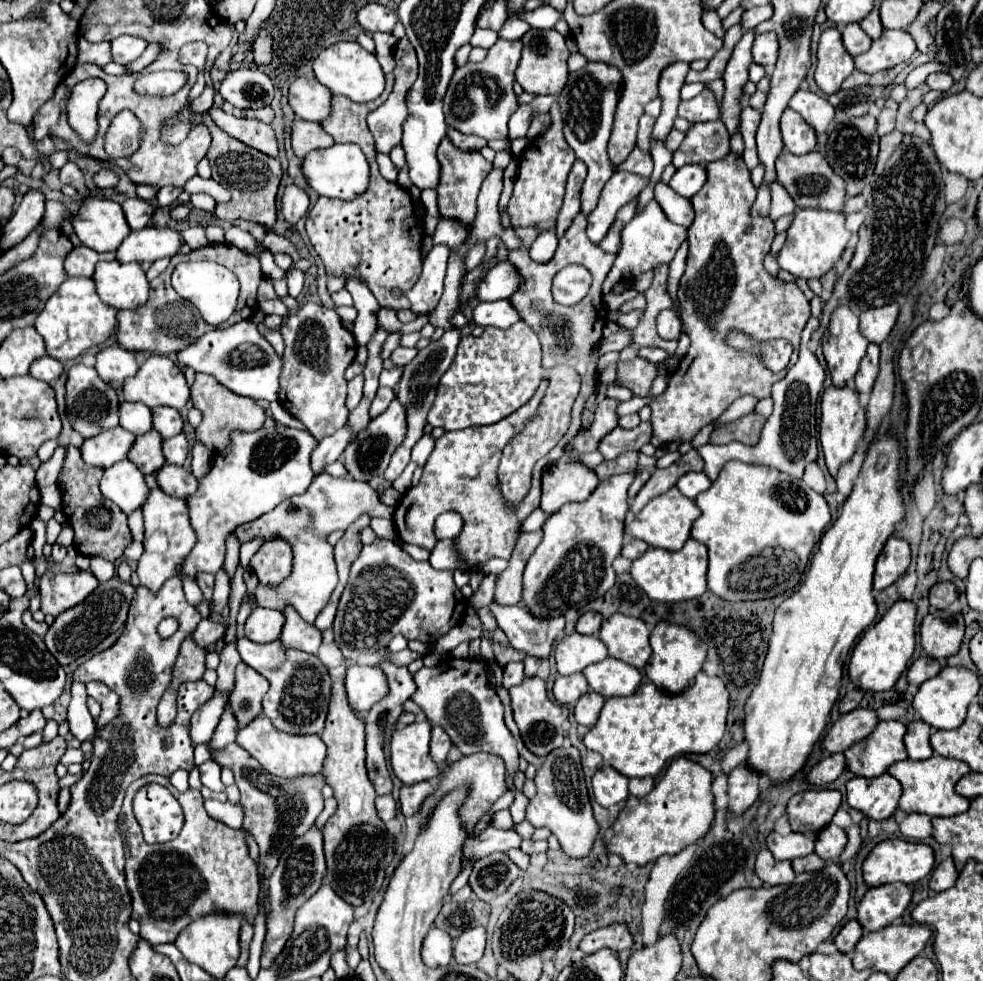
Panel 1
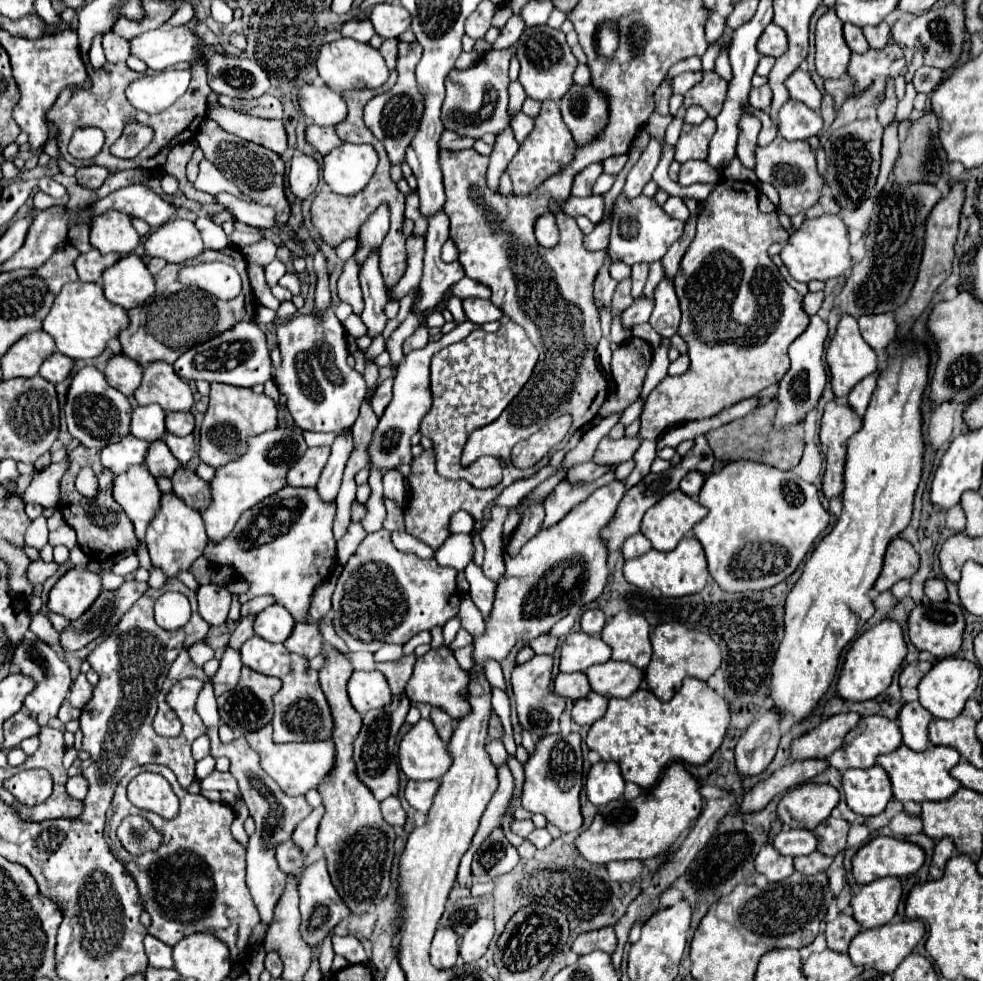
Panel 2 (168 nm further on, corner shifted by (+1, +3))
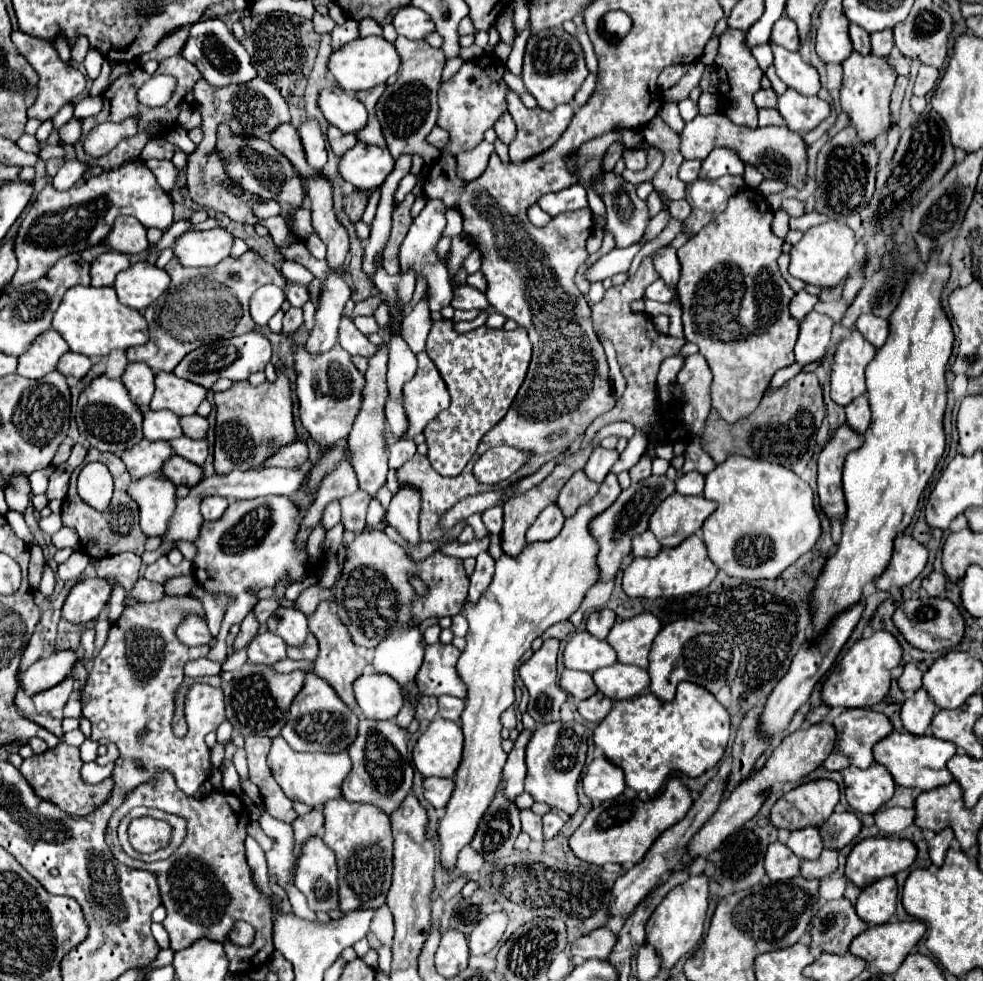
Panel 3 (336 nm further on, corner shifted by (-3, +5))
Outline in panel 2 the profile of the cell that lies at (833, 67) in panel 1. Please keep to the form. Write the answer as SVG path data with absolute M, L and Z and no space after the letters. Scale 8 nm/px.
M830 8L816 24L816 72L824 78L840 78L846 74L850 48L842 36L842 22Z

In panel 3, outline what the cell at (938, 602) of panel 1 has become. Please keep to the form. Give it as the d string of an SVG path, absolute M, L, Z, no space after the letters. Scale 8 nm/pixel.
M930 572L922 580L922 588L928 592L928 596L942 596L946 590L946 578L940 572Z

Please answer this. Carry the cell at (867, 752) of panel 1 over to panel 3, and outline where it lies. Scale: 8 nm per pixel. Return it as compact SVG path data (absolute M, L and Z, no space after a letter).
M856 708L856 710L844 710L838 718L832 720L832 726L836 728L838 732L838 738L836 738L836 746L832 750L832 754L822 762L822 766L826 770L844 770L846 766L858 766L858 768L868 768L874 758L872 758L872 746L886 738L894 728L890 724L890 720L880 714L880 712L874 712L870 708Z

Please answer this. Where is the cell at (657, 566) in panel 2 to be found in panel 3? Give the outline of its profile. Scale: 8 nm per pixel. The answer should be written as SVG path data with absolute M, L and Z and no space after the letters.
M690 536L676 548L662 548L652 558L634 558L632 564L624 570L622 590L630 598L670 598L692 594L706 588L716 578L718 568L708 556L706 544L698 536Z

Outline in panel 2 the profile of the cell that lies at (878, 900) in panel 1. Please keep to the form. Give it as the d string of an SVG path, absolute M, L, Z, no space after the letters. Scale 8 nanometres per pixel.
M880 878L876 882L864 884L852 896L854 920L862 928L878 928L888 924L902 898L902 884L898 878Z

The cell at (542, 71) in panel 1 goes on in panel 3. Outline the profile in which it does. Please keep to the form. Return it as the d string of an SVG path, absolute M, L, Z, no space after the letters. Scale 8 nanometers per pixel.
M548 28L548 30L538 32L536 36L528 38L522 80L524 80L526 90L536 98L536 102L542 110L550 110L550 108L570 102L588 74L590 72L584 62L582 46L564 28Z

